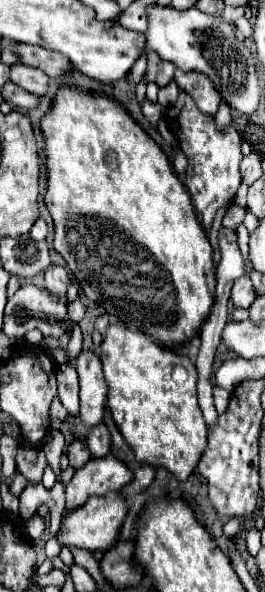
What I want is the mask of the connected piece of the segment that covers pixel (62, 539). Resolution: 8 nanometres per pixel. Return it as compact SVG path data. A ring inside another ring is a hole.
M109 493L109 495L103 495L103 497L93 495L93 497L89 497L89 501L85 505L71 509L63 517L57 539L63 547L79 547L79 549L103 553L115 543L125 515L127 515L127 505L125 505L125 499L119 493Z

